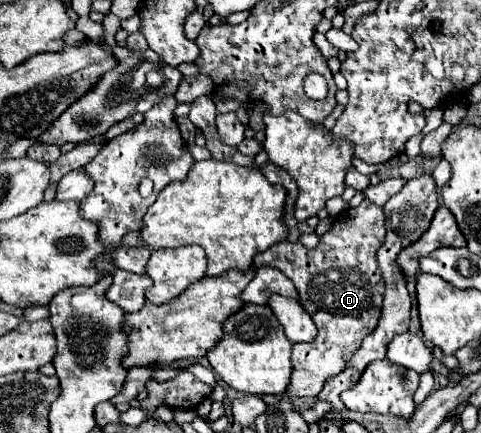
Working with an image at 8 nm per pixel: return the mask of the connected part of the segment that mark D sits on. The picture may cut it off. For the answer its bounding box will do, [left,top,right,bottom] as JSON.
[253,199,385,397]

